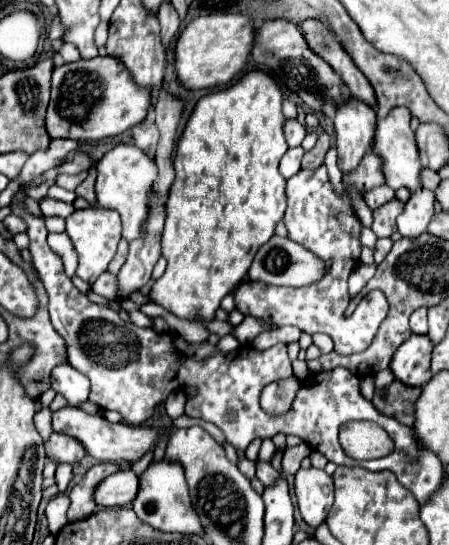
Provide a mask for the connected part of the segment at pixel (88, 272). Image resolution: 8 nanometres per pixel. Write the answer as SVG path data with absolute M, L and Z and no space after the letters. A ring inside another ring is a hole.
M85 208L85 210L75 210L69 218L67 218L67 236L73 242L73 248L77 252L79 258L79 266L77 266L77 276L83 278L87 284L93 284L101 272L107 270L109 262L115 256L117 250L117 242L121 240L121 218L115 210L107 210L107 208Z

